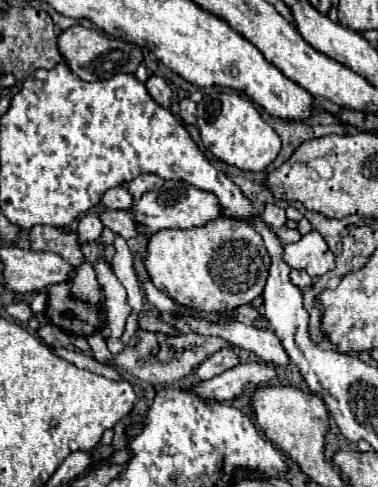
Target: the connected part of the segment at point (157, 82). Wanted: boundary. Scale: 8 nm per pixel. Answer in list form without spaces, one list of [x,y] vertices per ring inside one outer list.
[[[150,75],[148,81],[146,81],[146,89],[148,89],[150,97],[152,97],[158,105],[162,105],[164,109],[170,107],[172,91],[170,91],[170,87],[166,85],[166,81],[164,81],[162,77],[158,77],[158,75]]]

